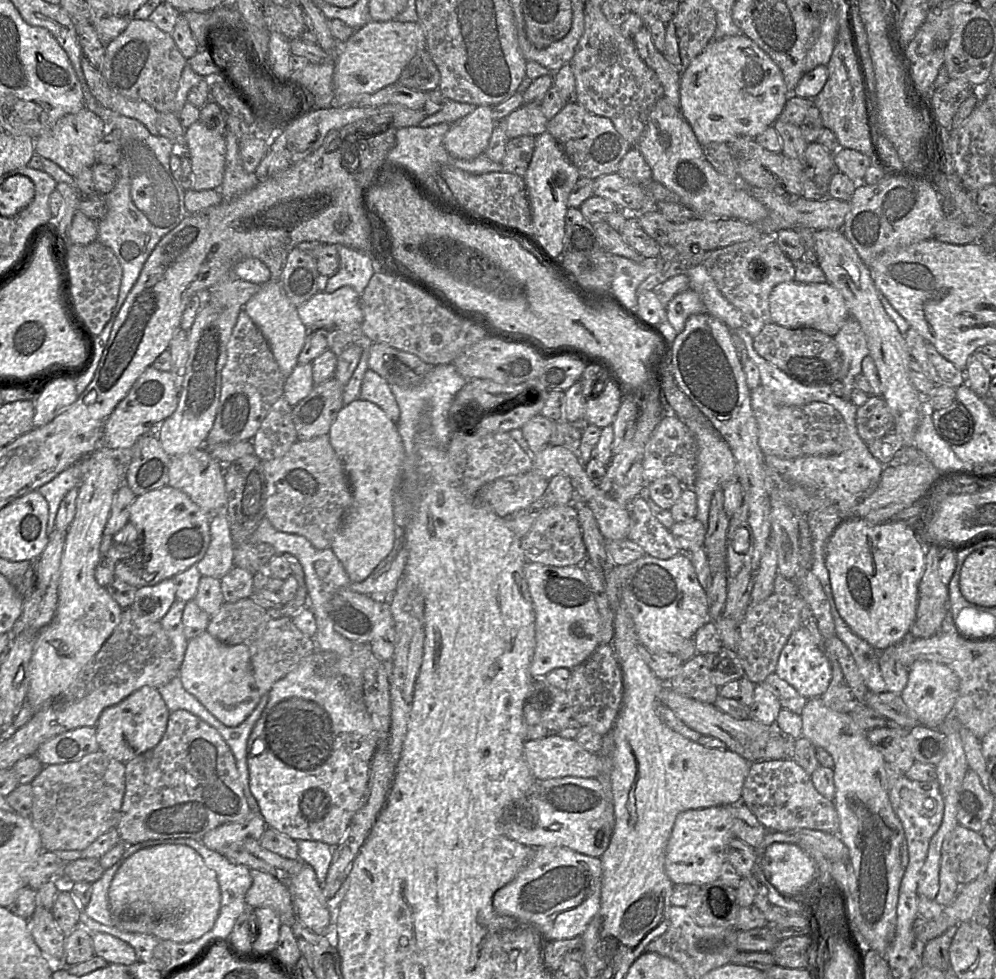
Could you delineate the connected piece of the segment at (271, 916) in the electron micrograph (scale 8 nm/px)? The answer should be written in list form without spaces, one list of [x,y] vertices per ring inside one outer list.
[[[266,907],[255,909],[254,915],[258,925],[258,935],[250,954],[253,957],[264,958],[277,946],[281,921],[274,910]]]

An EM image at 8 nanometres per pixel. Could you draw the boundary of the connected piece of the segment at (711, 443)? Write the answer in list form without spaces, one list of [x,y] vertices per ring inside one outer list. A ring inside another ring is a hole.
[[[703,414],[683,422],[694,435],[698,448],[697,474],[691,487],[697,498],[696,520],[707,526],[712,496],[717,489],[722,489],[726,483],[736,478],[736,463],[727,443]]]

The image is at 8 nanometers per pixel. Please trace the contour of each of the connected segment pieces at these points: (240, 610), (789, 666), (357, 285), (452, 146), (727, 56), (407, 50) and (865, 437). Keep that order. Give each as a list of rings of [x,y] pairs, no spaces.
[[[250,598],[240,599],[234,603],[224,602],[219,612],[210,618],[206,630],[222,643],[244,644],[249,648],[253,676],[261,696],[268,695],[279,680],[316,650],[315,641],[298,629],[292,618],[283,616],[274,619],[265,608]]]
[[[805,625],[793,632],[782,648],[776,665],[775,674],[791,685],[807,700],[820,697],[828,689],[832,679],[830,661],[822,647],[816,644]]]
[[[337,245],[340,266],[338,271],[329,277],[325,292],[332,293],[344,286],[352,287],[358,294],[362,294],[378,267],[372,256],[365,251],[353,249],[344,245]]]
[[[479,106],[450,124],[444,147],[455,158],[473,159],[484,153],[496,125],[492,107]]]
[[[744,34],[710,41],[681,74],[679,91],[679,110],[701,146],[713,142],[729,143],[740,137],[754,139],[776,122],[789,97],[780,68]]]
[[[370,21],[356,29],[334,52],[332,106],[353,106],[354,96],[373,94],[395,84],[413,57],[425,47],[425,36],[418,22]]]
[[[869,396],[869,399],[857,408],[855,423],[859,437],[866,443],[883,437],[894,428],[894,418],[881,396]]]

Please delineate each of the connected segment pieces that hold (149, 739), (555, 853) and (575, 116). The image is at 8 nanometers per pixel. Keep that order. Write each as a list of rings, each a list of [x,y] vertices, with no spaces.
[[[144,686],[134,691],[100,714],[95,726],[99,750],[119,762],[129,762],[161,741],[170,713],[158,689]]]
[[[550,846],[536,848],[531,860],[516,877],[498,889],[492,898],[497,914],[534,928],[545,942],[581,936],[598,913],[601,901],[602,865],[600,858],[589,857],[569,848]]]
[[[577,102],[565,105],[557,115],[549,119],[546,132],[558,142],[578,170],[580,178],[596,179],[616,173],[621,159],[633,147],[608,118],[590,113]]]

